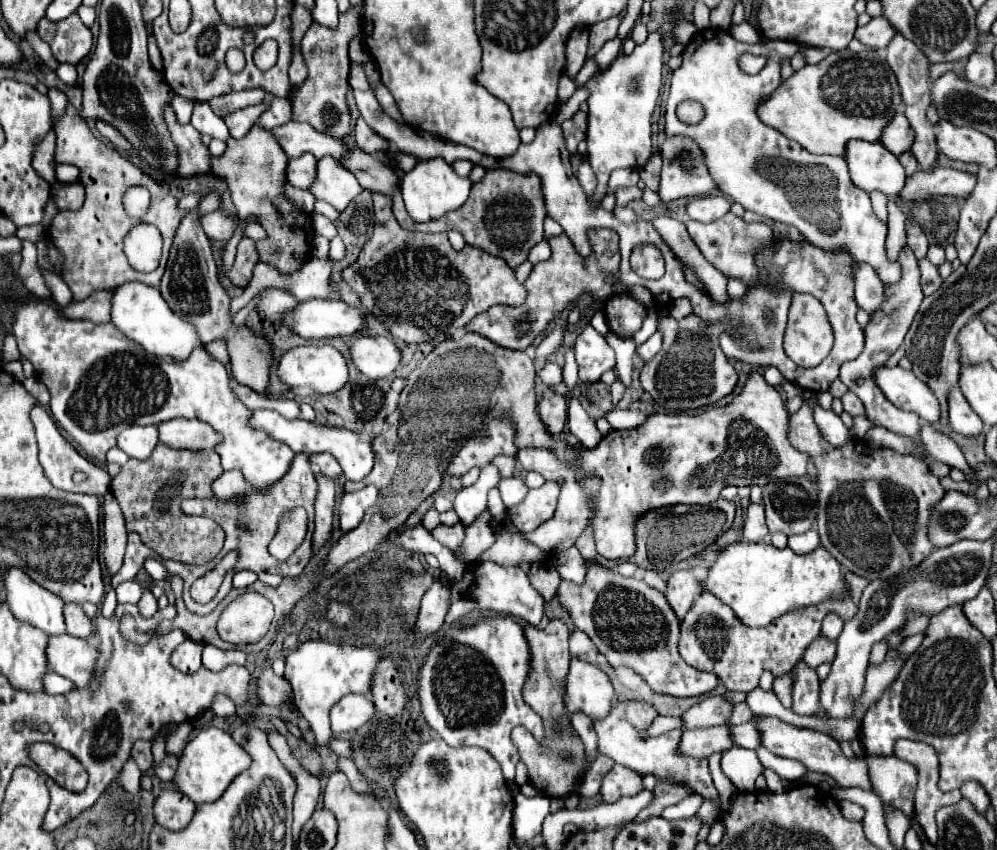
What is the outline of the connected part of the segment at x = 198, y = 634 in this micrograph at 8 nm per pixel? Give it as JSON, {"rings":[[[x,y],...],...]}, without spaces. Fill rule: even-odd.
{"rings":[[[172,576],[170,578],[170,584],[172,584],[172,590],[176,594],[176,606],[178,606],[178,616],[174,618],[178,622],[178,628],[190,638],[190,640],[196,640],[196,642],[204,642],[204,644],[214,644],[218,648],[232,648],[234,644],[226,644],[218,634],[216,634],[216,622],[222,614],[222,610],[236,598],[240,596],[244,590],[232,590],[224,600],[222,604],[208,616],[198,616],[198,614],[192,614],[188,612],[183,601],[183,589],[184,583],[178,576]]]}

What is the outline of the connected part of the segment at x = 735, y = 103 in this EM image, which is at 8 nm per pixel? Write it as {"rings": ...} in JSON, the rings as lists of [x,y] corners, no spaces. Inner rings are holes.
{"rings":[[[710,28],[698,32],[686,46],[680,68],[672,74],[666,104],[666,138],[684,136],[696,142],[714,184],[746,210],[796,226],[808,242],[824,250],[846,248],[856,260],[870,264],[884,284],[896,284],[902,268],[898,260],[890,262],[886,254],[888,222],[880,222],[872,214],[870,196],[852,184],[846,160],[812,154],[798,142],[762,124],[756,116],[758,100],[770,94],[782,80],[780,60],[792,58],[796,52],[798,44],[788,40],[744,44],[724,30]],[[742,54],[768,56],[768,64],[758,74],[746,74],[738,64]],[[688,98],[702,102],[706,110],[704,120],[696,126],[686,126],[676,118],[676,106]]]}

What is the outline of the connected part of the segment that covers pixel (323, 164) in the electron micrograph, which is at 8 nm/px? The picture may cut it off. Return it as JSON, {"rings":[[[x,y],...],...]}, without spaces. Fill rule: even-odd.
{"rings":[[[320,158],[316,164],[316,178],[310,186],[310,192],[330,202],[338,212],[342,212],[352,198],[362,190],[352,172],[342,168],[334,158]]]}

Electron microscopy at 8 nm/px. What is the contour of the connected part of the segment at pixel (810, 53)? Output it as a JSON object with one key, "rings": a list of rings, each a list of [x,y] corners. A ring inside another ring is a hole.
{"rings":[[[808,47],[804,50],[804,56],[806,56],[806,60],[810,62],[810,64],[817,64],[820,60],[824,60],[828,54],[832,54],[834,50],[828,48],[815,48]]]}

